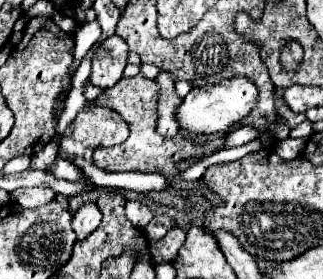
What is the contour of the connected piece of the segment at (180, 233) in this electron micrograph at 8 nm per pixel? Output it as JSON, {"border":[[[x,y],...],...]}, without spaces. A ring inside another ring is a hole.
{"border":[[[174,225],[160,241],[152,243],[152,259],[158,263],[158,261],[174,261],[178,249],[184,245],[184,239],[186,239],[186,231],[178,225]]]}

